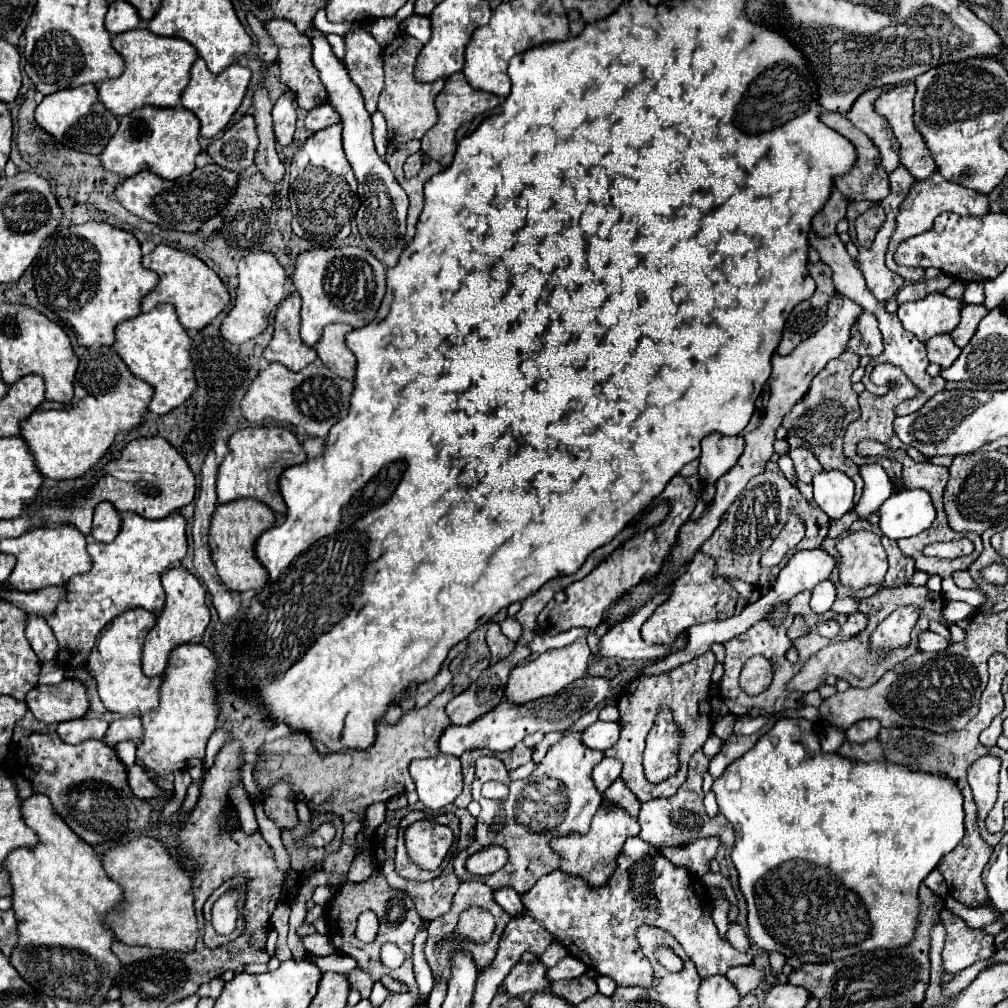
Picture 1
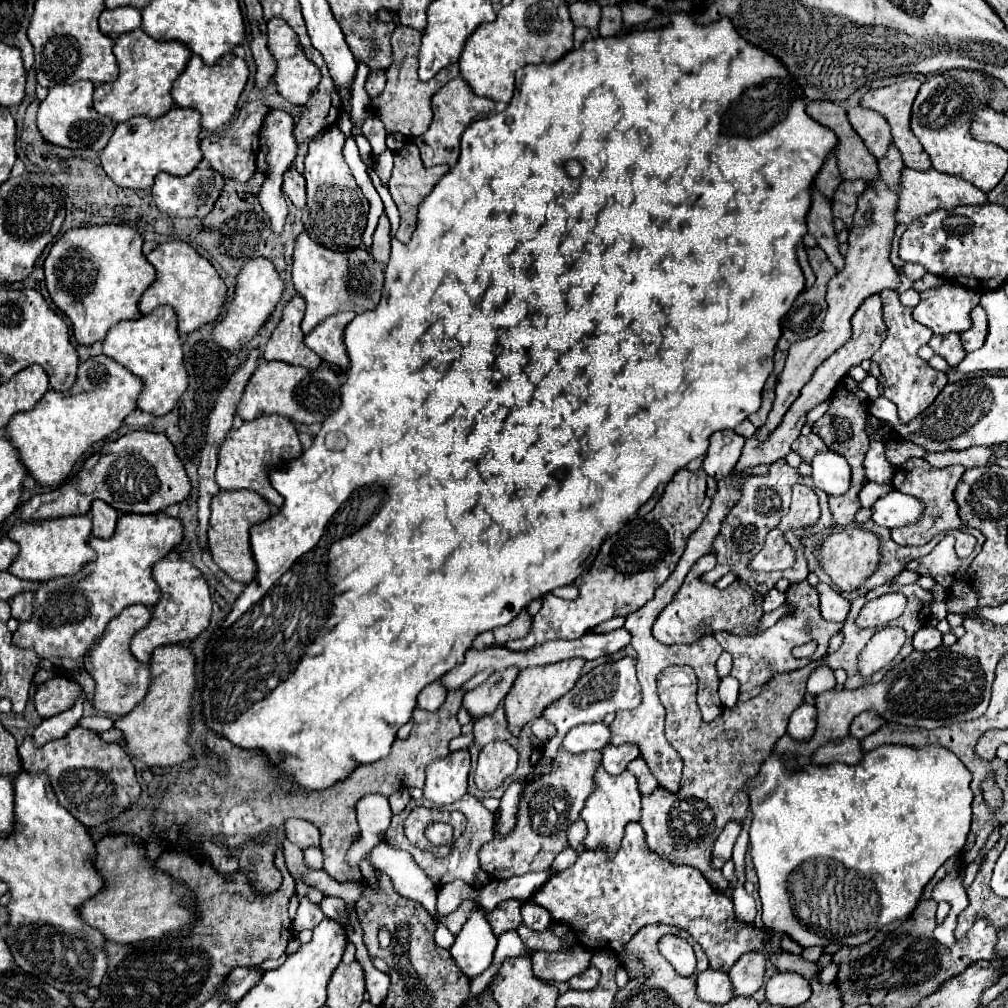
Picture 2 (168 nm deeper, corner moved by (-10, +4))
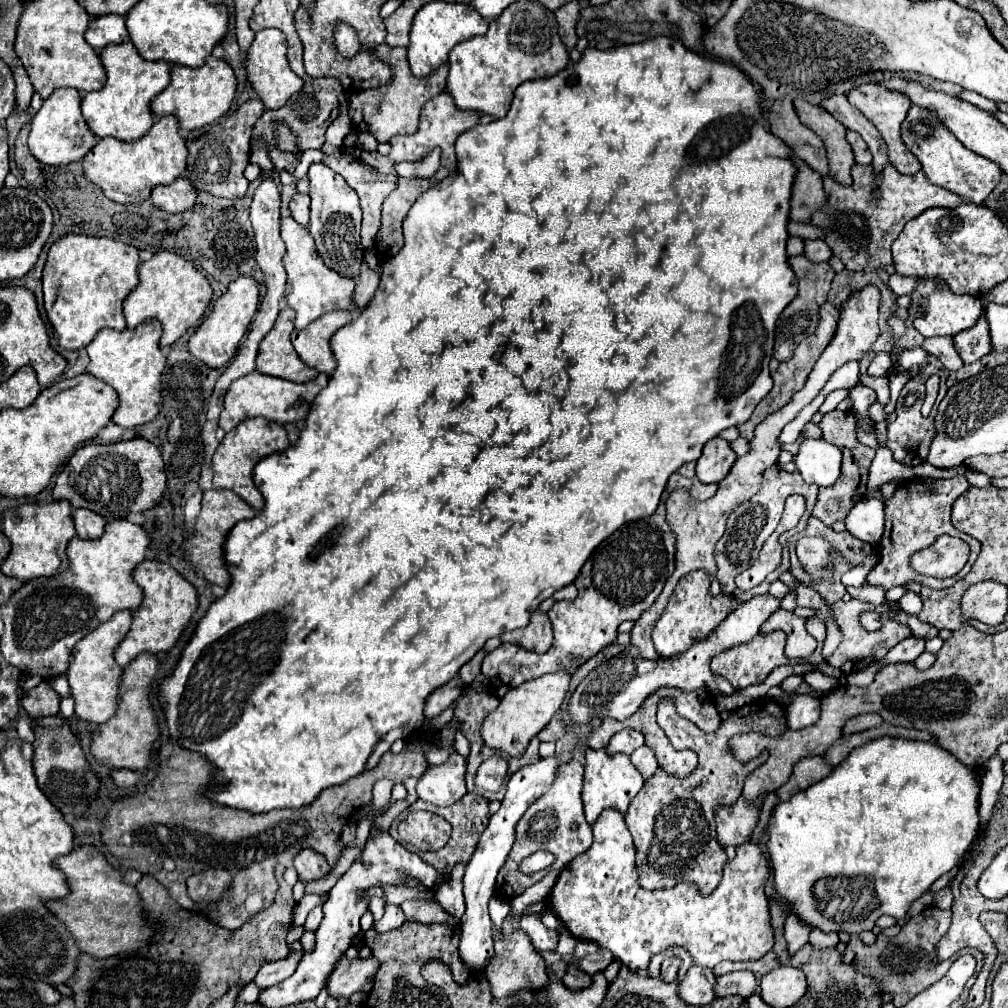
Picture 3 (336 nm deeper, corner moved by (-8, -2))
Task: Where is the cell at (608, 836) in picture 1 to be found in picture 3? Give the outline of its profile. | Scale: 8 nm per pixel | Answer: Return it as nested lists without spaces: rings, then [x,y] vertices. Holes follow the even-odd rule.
[[[606,748],[602,750],[586,750],[586,770],[584,770],[584,788],[582,788],[582,800],[584,800],[584,814],[588,824],[594,824],[596,818],[604,808],[616,808],[622,814],[628,810],[630,800],[640,792],[644,784],[644,778],[634,768],[628,756],[624,754],[608,754]]]

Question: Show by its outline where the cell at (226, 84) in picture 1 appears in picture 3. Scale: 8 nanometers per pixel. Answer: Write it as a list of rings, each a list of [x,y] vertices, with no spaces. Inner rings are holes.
[[[210,56],[210,60],[204,62],[204,66],[200,68],[188,68],[188,66],[174,64],[170,68],[170,78],[172,78],[170,84],[150,102],[152,114],[156,116],[172,114],[176,116],[182,130],[198,130],[198,128],[204,128],[216,122],[230,110],[230,104],[236,92],[236,76],[230,64],[226,64],[224,60]]]

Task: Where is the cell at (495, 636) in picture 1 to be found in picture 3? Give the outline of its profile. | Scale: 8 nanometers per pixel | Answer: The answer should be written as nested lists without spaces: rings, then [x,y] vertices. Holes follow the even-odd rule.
[[[536,610],[530,618],[530,624],[512,632],[504,632],[502,642],[510,642],[510,644],[518,644],[526,650],[534,650],[534,652],[546,652],[552,644],[552,624],[546,612]]]

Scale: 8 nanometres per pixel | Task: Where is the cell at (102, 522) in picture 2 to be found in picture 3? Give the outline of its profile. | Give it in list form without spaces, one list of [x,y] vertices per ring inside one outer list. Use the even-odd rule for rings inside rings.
[[[86,508],[74,510],[72,520],[74,520],[74,526],[76,526],[76,536],[86,538],[86,540],[100,538],[102,532],[104,532],[104,526],[106,526],[106,520],[100,514],[86,510]]]

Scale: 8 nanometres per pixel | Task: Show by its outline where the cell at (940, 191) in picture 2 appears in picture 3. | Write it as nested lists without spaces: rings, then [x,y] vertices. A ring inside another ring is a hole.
[[[856,164],[856,168],[852,168],[852,186],[842,186],[828,176],[822,180],[826,202],[820,210],[816,210],[816,214],[812,214],[810,224],[824,230],[824,242],[830,246],[832,254],[844,262],[848,272],[874,272],[878,268],[890,266],[890,246],[908,220],[916,218],[926,208],[956,208],[962,204],[958,194],[934,186],[924,176],[924,172],[904,176],[898,174],[892,164],[888,164],[880,174],[876,174],[872,166]]]

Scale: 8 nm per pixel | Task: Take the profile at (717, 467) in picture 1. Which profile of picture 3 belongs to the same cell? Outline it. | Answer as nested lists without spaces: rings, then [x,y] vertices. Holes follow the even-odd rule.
[[[712,438],[710,442],[706,442],[702,456],[696,462],[696,476],[704,484],[720,482],[730,472],[734,460],[736,454],[732,452],[730,444],[722,438]]]

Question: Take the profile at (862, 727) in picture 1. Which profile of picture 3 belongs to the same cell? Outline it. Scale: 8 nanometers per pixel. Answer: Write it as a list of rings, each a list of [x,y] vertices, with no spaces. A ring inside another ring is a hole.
[[[860,714],[860,716],[854,716],[850,718],[846,724],[844,724],[844,734],[854,734],[854,732],[864,732],[868,728],[874,728],[882,724],[882,718],[878,714]]]

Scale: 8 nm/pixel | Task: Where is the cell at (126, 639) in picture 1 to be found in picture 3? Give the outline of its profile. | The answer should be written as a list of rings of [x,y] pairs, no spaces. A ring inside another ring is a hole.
[[[128,610],[116,612],[108,622],[96,626],[90,634],[86,634],[76,648],[72,650],[72,660],[68,672],[64,674],[70,684],[70,696],[74,700],[74,714],[92,724],[102,724],[112,718],[118,706],[118,690],[120,690],[120,674],[122,668],[114,662],[114,648],[122,642],[126,632],[130,630],[132,614]]]

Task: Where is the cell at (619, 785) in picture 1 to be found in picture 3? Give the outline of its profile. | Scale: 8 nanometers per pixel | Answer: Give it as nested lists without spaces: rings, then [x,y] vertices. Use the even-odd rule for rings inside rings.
[[[640,746],[636,752],[632,752],[630,760],[632,760],[632,764],[638,768],[638,772],[644,778],[650,778],[656,772],[656,768],[658,768],[656,756],[654,756],[654,752],[648,746]]]

